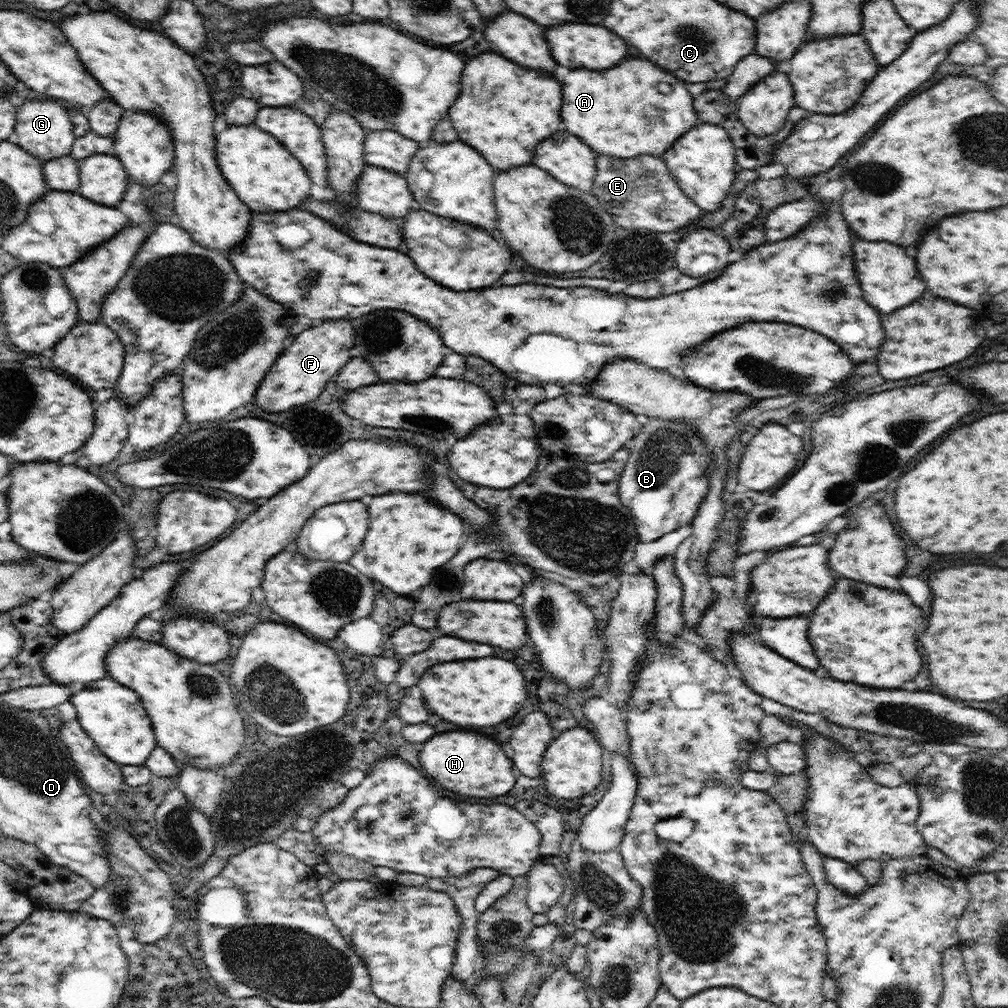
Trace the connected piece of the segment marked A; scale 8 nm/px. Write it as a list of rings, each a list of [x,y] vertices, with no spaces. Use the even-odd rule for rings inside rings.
[[[626,56],[624,62],[616,68],[608,68],[602,70],[600,74],[606,80],[594,80],[594,74],[588,70],[584,76],[584,70],[572,70],[564,82],[562,82],[562,92],[564,92],[564,102],[562,102],[562,122],[566,124],[566,130],[570,134],[576,134],[578,138],[582,138],[584,142],[596,154],[604,153],[618,158],[632,158],[638,155],[654,155],[661,157],[664,152],[674,144],[689,128],[700,122],[696,116],[693,99],[695,97],[694,90],[687,84],[683,83],[676,76],[664,72],[662,68],[658,68],[656,64],[652,64],[650,60],[640,60],[634,56]],[[660,82],[668,82],[670,84],[670,94],[662,94],[658,90]],[[646,106],[656,106],[660,118],[656,124],[648,122],[648,116],[644,118]]]

